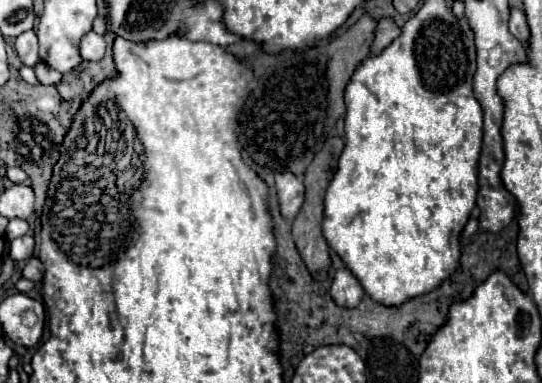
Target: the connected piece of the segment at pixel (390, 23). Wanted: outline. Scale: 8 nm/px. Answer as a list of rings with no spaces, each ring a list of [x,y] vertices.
[[[379,17],[377,27],[375,27],[375,39],[371,43],[371,53],[373,55],[381,53],[399,35],[401,35],[401,27],[397,27],[397,23],[391,17]]]

